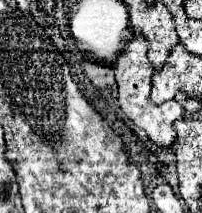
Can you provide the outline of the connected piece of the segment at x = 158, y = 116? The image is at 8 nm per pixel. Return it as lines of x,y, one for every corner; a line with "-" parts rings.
135,36
127,44
127,50
117,58
115,70
117,70
115,78
117,78
117,88
119,88
119,104
121,104
121,110
125,112
125,116
131,118
135,126
139,126
141,130
145,130
151,142
155,142
161,148
169,148
175,142
173,122
183,116
183,108
179,106
177,100
165,102
163,106
155,106
149,100
153,70
151,70
149,58
147,58
147,42
145,42
143,36

